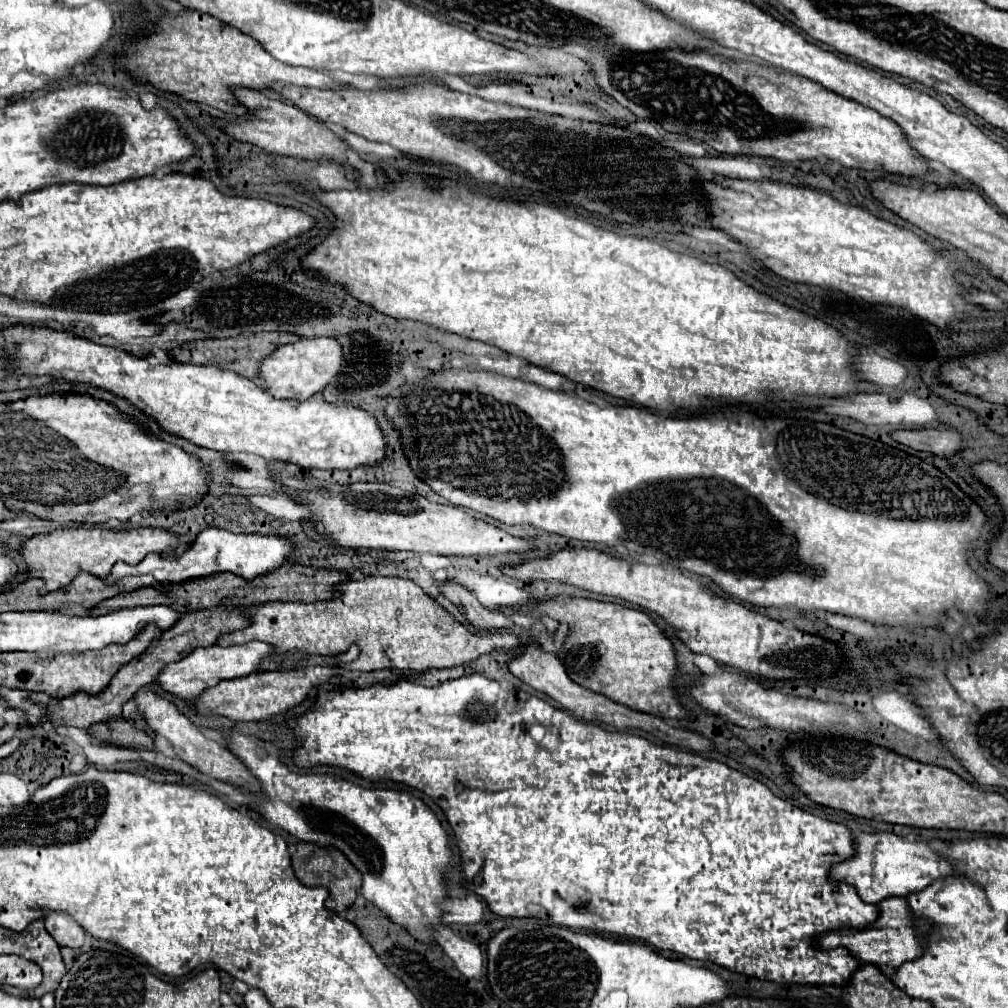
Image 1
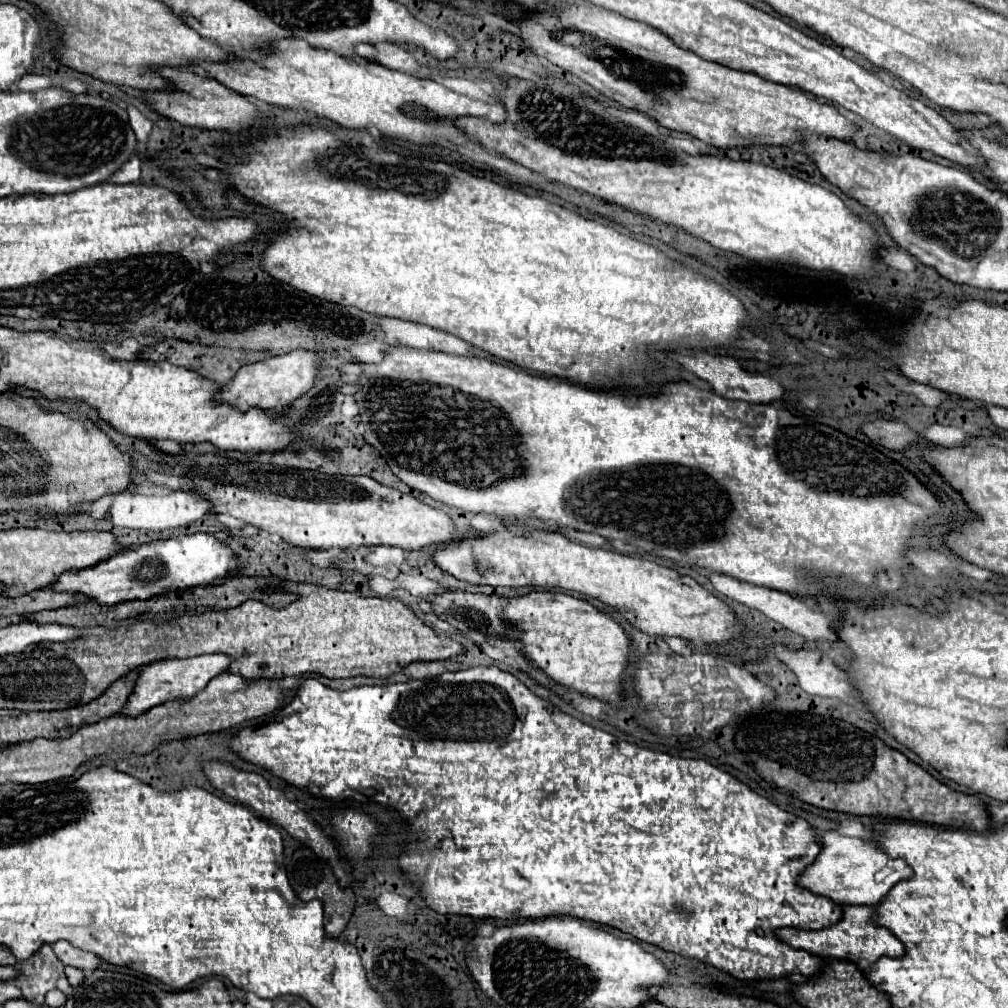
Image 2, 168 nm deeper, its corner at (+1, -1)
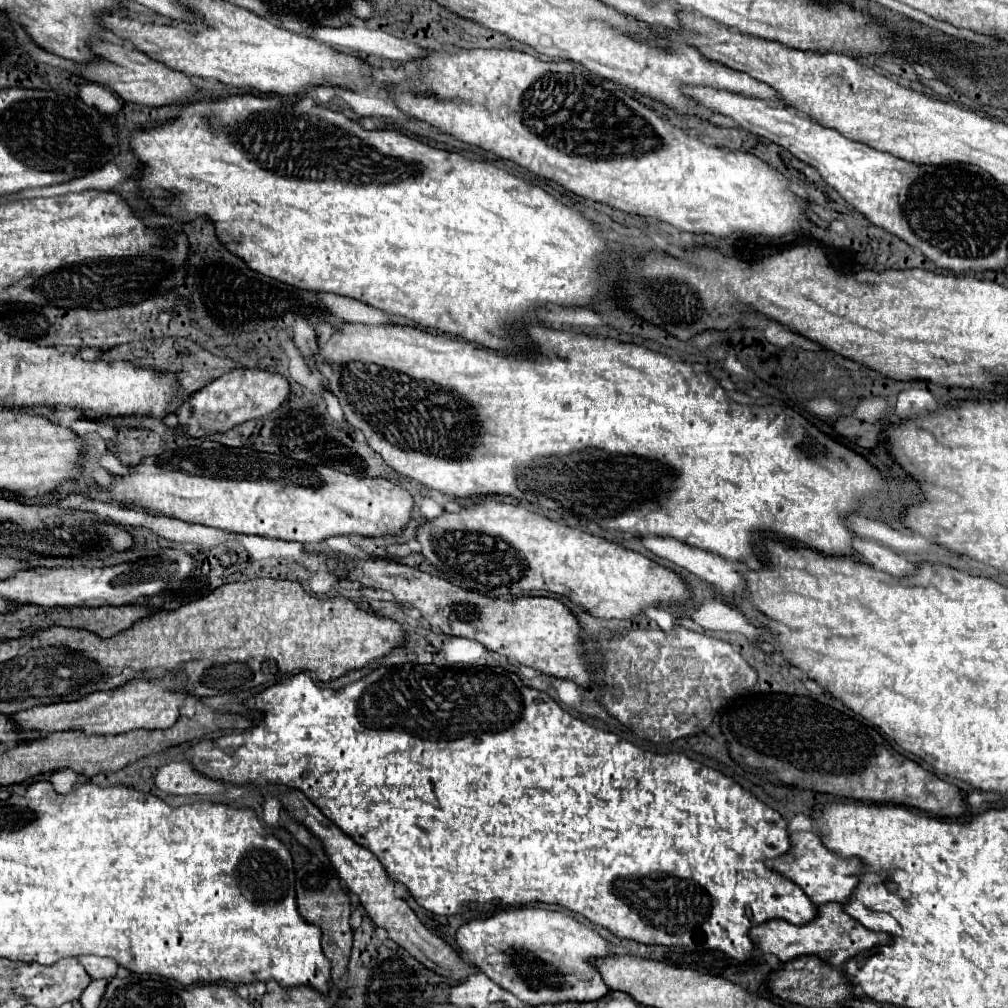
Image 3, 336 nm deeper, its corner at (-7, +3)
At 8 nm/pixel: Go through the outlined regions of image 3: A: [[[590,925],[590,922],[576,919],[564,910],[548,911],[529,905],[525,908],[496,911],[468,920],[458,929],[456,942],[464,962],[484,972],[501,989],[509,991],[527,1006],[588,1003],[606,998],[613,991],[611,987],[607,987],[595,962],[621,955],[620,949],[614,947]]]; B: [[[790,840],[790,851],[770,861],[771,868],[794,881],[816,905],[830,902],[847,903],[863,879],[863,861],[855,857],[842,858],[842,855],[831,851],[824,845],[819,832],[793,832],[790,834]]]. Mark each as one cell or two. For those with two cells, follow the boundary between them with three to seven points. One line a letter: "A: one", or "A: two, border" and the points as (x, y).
A: one
B: one

